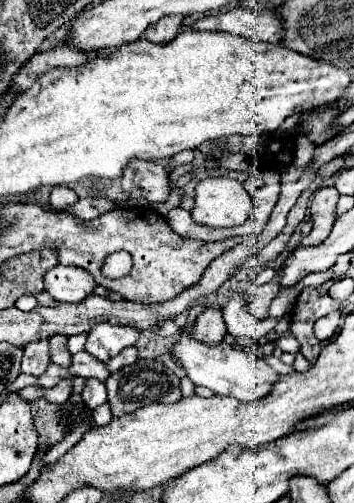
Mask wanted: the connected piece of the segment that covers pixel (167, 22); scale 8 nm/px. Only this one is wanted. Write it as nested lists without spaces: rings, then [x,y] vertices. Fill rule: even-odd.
[[[164,16],[158,24],[150,26],[144,36],[152,44],[168,44],[178,36],[178,28],[182,26],[182,16]]]

